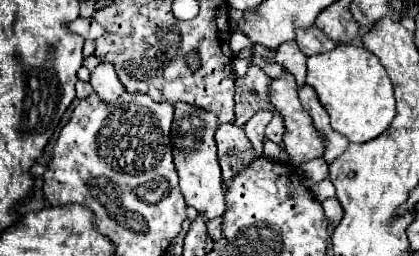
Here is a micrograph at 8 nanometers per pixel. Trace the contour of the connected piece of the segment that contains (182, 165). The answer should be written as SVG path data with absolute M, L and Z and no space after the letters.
M177 103L173 107L175 115L171 123L171 143L173 161L179 173L179 187L187 205L195 207L199 213L205 213L205 219L211 221L225 213L225 191L215 147L215 131L219 127L217 115L189 103Z

